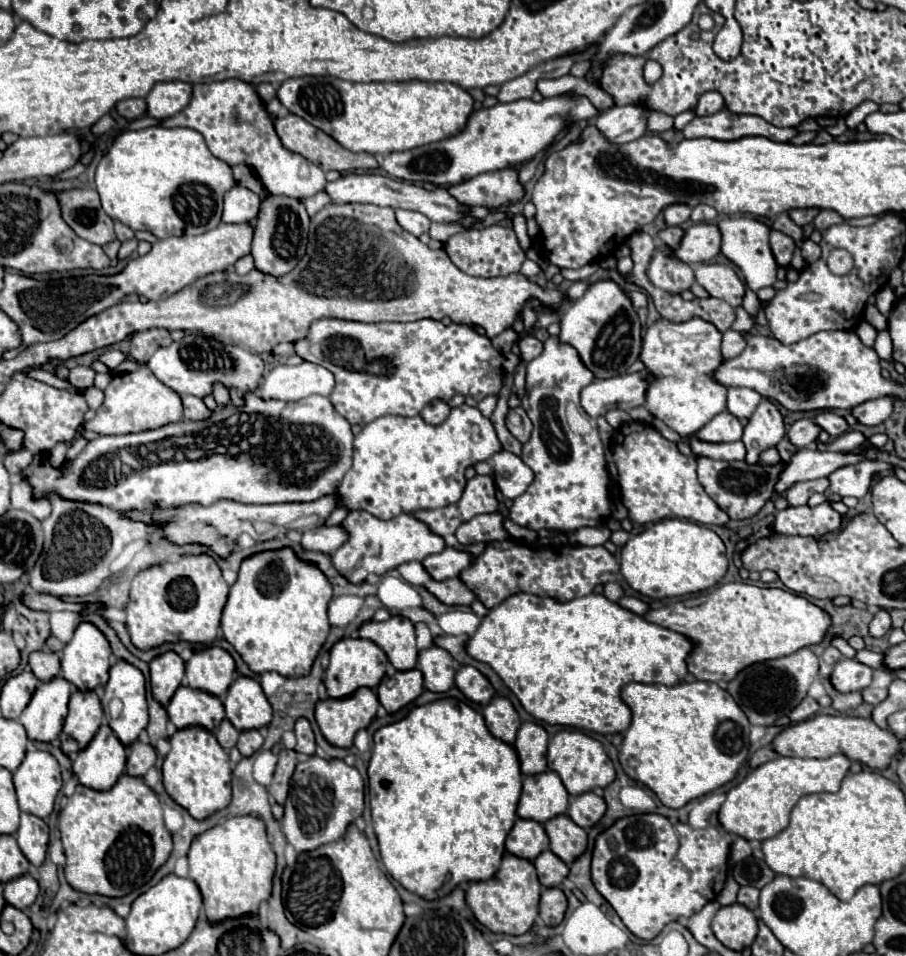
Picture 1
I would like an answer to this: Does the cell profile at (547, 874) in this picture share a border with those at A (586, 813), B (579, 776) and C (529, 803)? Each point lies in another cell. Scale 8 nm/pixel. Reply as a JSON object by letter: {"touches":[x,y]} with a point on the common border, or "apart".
{"A":"apart","B":"apart","C":"apart"}

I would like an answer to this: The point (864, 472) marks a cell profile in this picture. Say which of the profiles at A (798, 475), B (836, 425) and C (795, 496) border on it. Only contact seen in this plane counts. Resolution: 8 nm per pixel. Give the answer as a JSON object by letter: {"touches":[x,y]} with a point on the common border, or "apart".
{"A":{"touches":[843,466]},"B":"apart","C":{"touches":[828,485]}}

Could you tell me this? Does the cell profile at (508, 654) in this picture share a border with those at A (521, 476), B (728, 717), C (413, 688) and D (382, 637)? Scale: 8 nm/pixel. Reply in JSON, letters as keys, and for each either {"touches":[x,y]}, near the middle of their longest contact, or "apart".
{"A":"apart","B":{"touches":[644,683]},"C":"apart","D":"apart"}

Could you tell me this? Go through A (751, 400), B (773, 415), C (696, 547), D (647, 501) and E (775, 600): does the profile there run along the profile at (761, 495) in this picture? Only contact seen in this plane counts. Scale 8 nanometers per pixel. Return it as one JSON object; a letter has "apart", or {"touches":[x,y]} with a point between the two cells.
{"A":"apart","B":{"touches":[749,463]},"C":"apart","D":{"touches":[707,493]},"E":"apart"}

